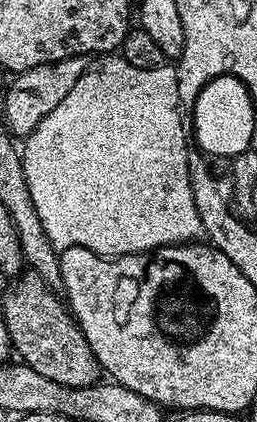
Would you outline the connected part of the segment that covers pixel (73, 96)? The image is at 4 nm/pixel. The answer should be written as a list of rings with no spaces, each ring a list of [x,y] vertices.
[[[106,55],[101,58],[98,66],[87,68],[80,79],[76,79],[76,87],[60,99],[48,115],[40,119],[40,123],[31,133],[26,134],[21,146],[24,179],[28,183],[28,191],[32,195],[32,203],[36,203],[36,215],[40,215],[40,223],[44,223],[44,231],[54,248],[61,251],[68,247],[84,247],[101,257],[117,259],[129,253],[149,253],[152,249],[159,249],[162,245],[180,245],[193,242],[203,236],[202,220],[196,211],[196,199],[192,199],[192,183],[190,182],[190,168],[188,155],[191,150],[186,146],[188,127],[180,123],[182,104],[178,90],[178,70],[173,64],[167,63],[160,67],[145,69],[132,67],[120,55]]]

